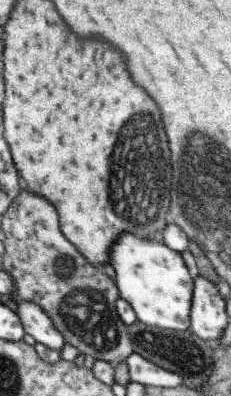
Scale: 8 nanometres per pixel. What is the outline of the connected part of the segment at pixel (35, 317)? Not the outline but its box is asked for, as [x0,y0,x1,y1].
[16,300,65,352]

